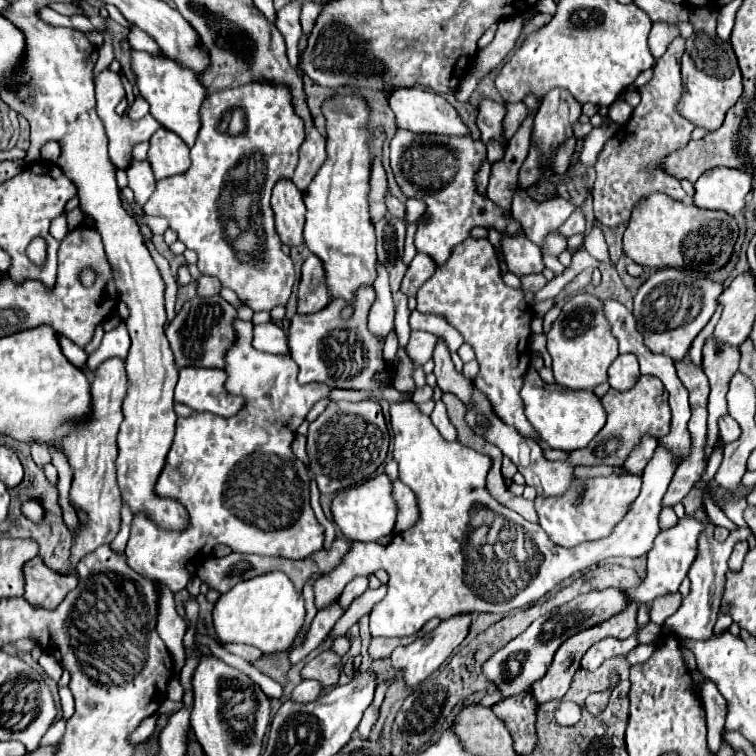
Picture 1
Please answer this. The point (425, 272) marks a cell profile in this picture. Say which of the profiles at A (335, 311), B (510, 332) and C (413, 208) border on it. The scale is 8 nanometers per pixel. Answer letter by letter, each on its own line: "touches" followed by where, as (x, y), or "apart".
A: apart
B: touches (425, 282)
C: apart

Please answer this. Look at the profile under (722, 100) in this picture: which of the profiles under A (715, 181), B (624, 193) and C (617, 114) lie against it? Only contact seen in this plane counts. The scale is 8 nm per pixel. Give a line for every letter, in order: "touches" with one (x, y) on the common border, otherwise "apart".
A: apart
B: touches (683, 89)
C: apart

